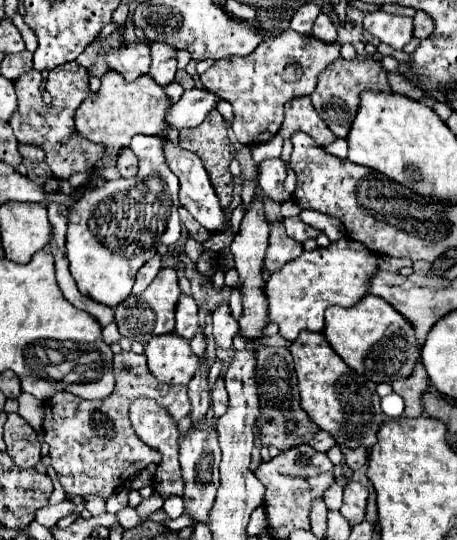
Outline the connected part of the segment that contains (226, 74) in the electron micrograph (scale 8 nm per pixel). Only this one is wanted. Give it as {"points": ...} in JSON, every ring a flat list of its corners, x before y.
{"points":[[287,28,275,38,263,40,253,54,245,58,223,58,201,74,203,88,215,92,233,106,231,128,241,144,261,144,271,140,283,122,283,106,291,98,309,96,315,90,317,76,339,58,339,42,321,42,315,36,303,36]]}

